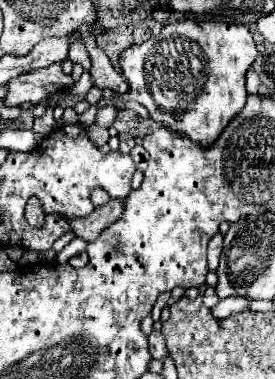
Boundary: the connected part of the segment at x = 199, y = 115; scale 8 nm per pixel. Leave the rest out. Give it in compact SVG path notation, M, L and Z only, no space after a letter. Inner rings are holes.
M182 19L164 25L146 43L128 47L120 55L120 67L130 83L130 97L142 103L154 121L208 145L244 107L248 95L244 75L256 53L246 25Z

